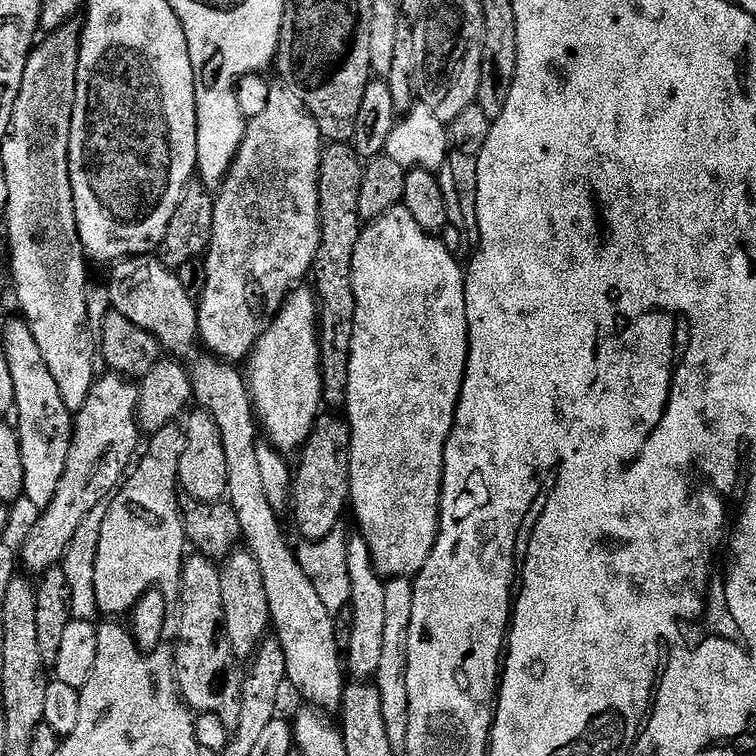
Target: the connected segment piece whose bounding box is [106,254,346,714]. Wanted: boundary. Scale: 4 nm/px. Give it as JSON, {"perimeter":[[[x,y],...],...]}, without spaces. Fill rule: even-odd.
{"perimeter":[[[155,255],[130,256],[117,260],[111,265],[112,277],[106,280],[109,292],[111,311],[122,314],[122,318],[130,318],[134,326],[142,326],[151,336],[159,342],[161,349],[181,361],[187,362],[186,371],[188,381],[192,384],[192,400],[203,411],[214,418],[218,426],[218,434],[222,434],[222,447],[226,450],[226,493],[227,503],[231,504],[234,514],[238,514],[238,526],[243,543],[247,551],[258,562],[258,570],[262,570],[262,586],[266,586],[266,602],[270,602],[270,614],[272,615],[271,627],[274,629],[275,639],[280,641],[282,650],[286,654],[286,680],[293,684],[307,703],[313,708],[320,709],[325,714],[336,714],[340,711],[340,703],[344,697],[346,687],[346,664],[342,659],[342,644],[336,641],[336,620],[334,615],[326,608],[324,602],[314,590],[310,578],[306,576],[299,560],[296,557],[297,549],[288,545],[284,537],[284,528],[280,525],[278,509],[270,506],[270,498],[266,498],[266,489],[262,483],[262,473],[258,466],[258,426],[254,421],[254,405],[250,385],[245,373],[240,372],[235,363],[222,360],[218,356],[203,354],[196,349],[198,345],[198,321],[196,319],[197,301],[193,293],[182,286],[182,282],[176,276],[175,271],[166,267]]]}

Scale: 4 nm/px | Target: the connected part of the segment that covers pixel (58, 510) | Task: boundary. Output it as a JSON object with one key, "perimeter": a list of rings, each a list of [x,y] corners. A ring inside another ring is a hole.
{"perimeter":[[[119,374],[107,375],[101,380],[100,377],[93,379],[92,389],[86,394],[86,402],[82,402],[79,412],[75,413],[62,482],[58,482],[54,498],[41,511],[44,513],[37,518],[36,525],[29,530],[24,540],[24,549],[18,552],[19,559],[29,568],[29,573],[43,574],[47,568],[63,561],[78,526],[119,489],[141,447],[142,433],[136,422],[139,387],[131,379]]]}

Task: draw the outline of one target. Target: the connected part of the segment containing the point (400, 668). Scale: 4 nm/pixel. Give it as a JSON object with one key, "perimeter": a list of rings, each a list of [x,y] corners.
{"perimeter":[[[393,576],[384,585],[386,590],[386,622],[382,626],[382,654],[374,683],[382,698],[382,718],[386,734],[394,746],[401,745],[409,732],[409,695],[406,689],[408,665],[408,631],[414,614],[414,583],[407,576]]]}

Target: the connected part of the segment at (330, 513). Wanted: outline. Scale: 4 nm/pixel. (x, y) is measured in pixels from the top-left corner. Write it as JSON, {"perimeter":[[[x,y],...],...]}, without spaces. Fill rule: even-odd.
{"perimeter":[[[332,412],[321,413],[316,427],[301,449],[300,462],[293,475],[292,507],[294,520],[305,541],[320,540],[339,527],[339,520],[351,501],[349,446],[351,428],[343,418]]]}

